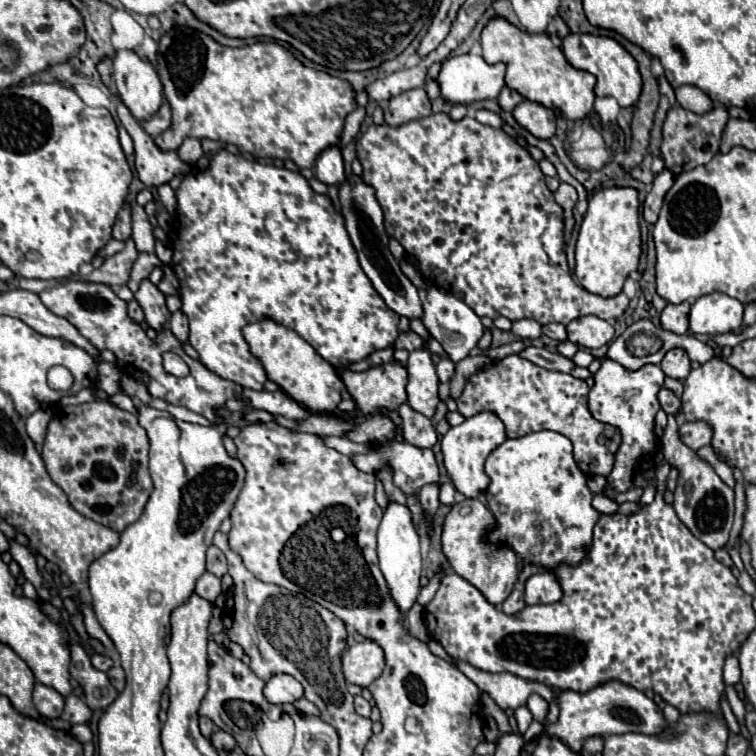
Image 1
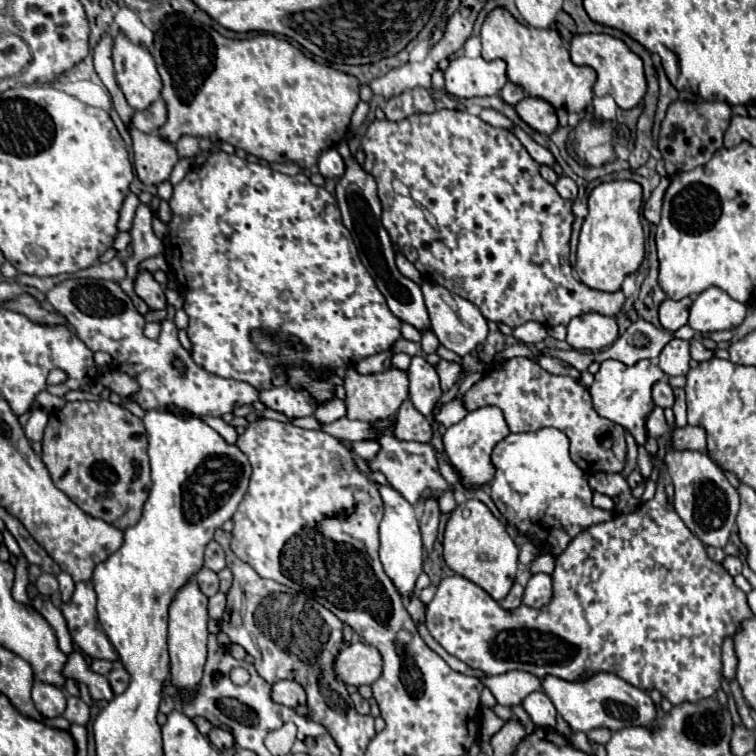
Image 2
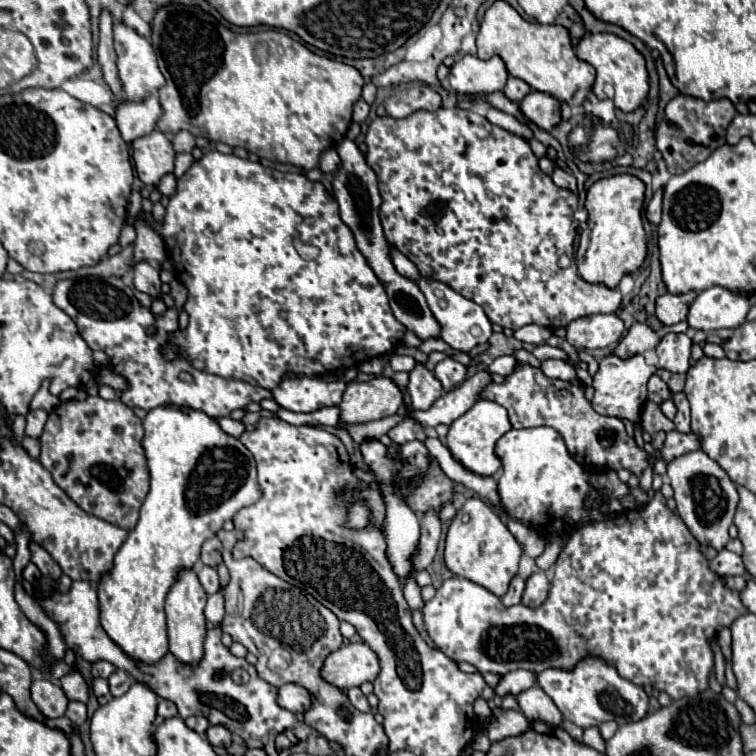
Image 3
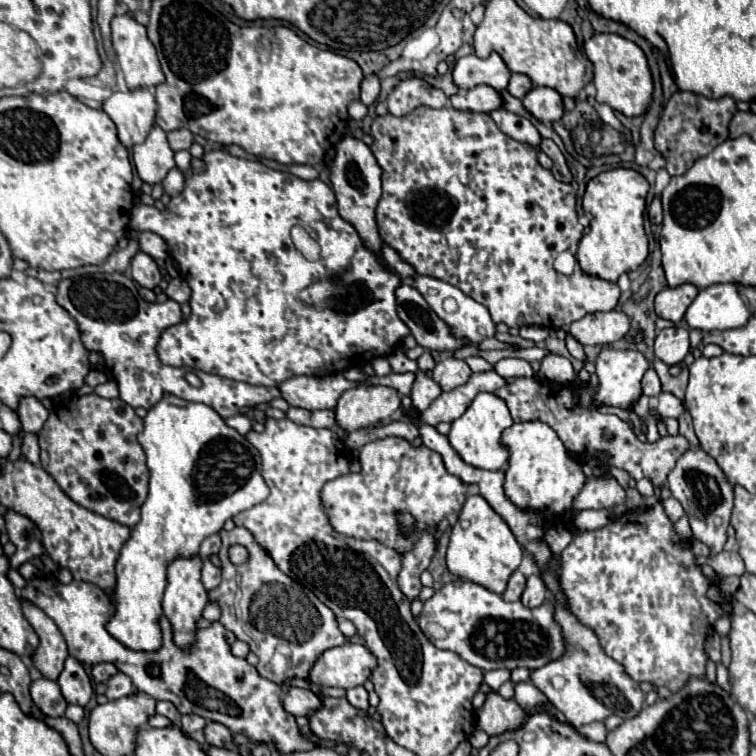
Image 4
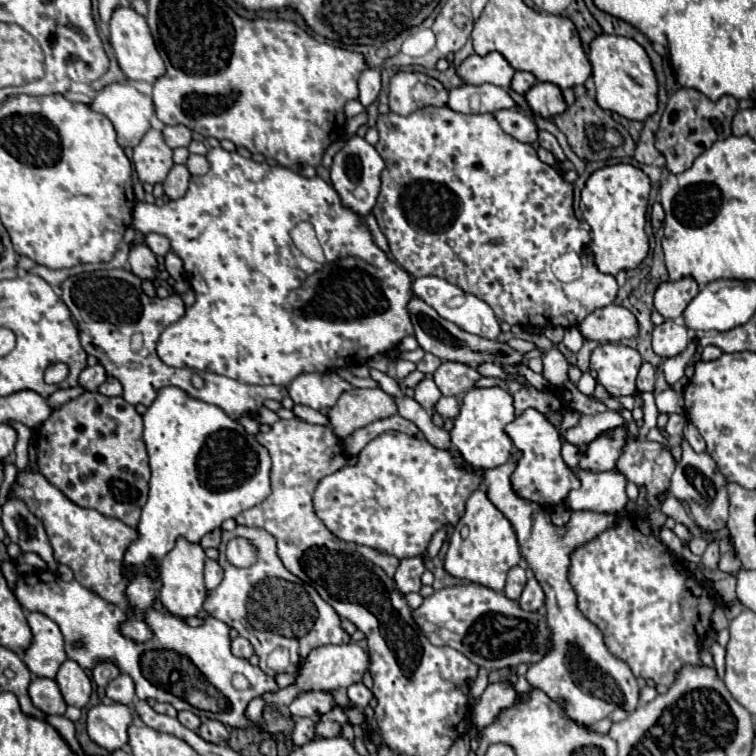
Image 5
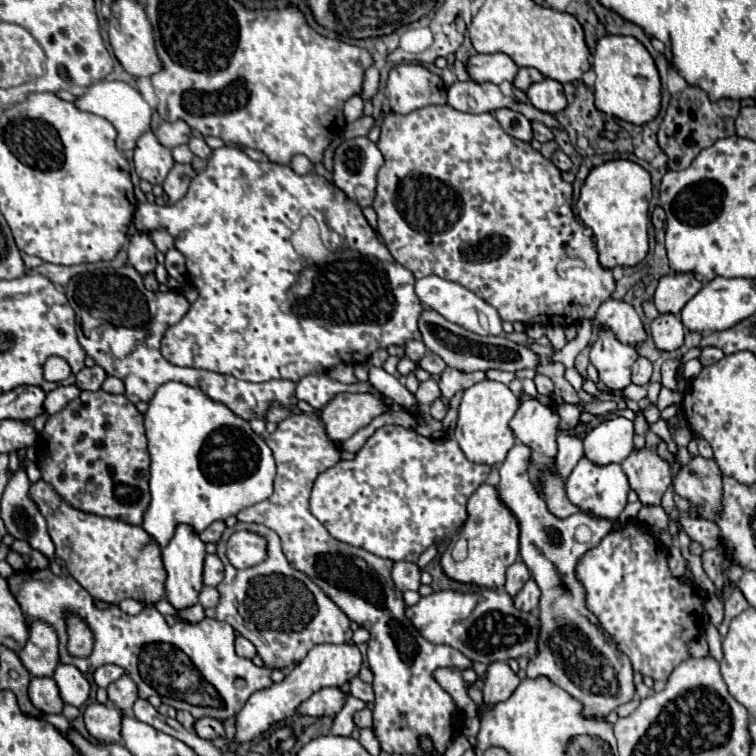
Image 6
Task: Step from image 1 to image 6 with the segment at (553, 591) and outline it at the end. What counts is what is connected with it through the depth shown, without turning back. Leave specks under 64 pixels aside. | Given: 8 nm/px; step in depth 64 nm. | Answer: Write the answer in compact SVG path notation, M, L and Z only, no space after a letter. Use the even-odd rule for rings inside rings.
M530 578L524 588L514 596L514 606L518 610L524 610L524 612L532 612L538 608L538 602L540 602L540 588L538 584Z

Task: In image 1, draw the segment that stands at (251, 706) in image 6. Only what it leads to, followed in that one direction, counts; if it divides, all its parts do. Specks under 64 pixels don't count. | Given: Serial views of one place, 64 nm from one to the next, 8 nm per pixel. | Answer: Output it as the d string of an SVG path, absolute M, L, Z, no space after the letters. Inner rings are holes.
M364 640L350 646L342 656L342 672L346 682L358 684L362 688L370 686L372 680L376 680L382 674L382 668L384 652L372 640Z

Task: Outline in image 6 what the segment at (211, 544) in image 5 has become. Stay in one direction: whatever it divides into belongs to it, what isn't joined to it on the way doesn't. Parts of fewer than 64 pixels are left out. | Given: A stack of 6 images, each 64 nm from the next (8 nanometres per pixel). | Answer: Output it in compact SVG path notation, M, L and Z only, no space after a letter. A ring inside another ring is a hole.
M222 520L212 522L206 530L202 530L202 532L200 532L200 540L204 540L204 542L218 542L224 530L226 530L226 524L224 524Z

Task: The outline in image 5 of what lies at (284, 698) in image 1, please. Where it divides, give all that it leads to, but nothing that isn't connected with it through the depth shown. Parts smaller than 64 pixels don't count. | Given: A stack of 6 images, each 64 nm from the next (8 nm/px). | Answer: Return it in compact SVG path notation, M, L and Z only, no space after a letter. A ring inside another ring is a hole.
M304 692L290 704L292 716L306 716L318 720L322 714L330 712L336 706L336 700L330 692Z

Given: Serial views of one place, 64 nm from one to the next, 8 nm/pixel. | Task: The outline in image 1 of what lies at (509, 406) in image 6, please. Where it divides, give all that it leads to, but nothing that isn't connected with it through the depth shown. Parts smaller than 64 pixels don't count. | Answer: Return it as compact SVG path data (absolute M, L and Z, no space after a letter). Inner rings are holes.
M480 412L476 416L470 416L460 426L452 426L442 436L440 442L442 442L446 472L452 478L458 492L462 492L468 498L480 498L486 492L486 488L490 484L490 478L484 472L484 462L486 462L488 454L494 448L498 448L504 440L506 440L504 422L494 412Z

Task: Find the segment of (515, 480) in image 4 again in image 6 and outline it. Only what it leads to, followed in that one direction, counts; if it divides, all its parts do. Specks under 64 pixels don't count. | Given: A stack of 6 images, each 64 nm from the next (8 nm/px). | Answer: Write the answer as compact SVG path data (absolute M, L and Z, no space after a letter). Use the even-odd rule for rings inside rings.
M520 392L520 406L510 420L514 436L532 448L532 468L552 468L556 456L556 432L560 416L554 408L544 406L536 396Z

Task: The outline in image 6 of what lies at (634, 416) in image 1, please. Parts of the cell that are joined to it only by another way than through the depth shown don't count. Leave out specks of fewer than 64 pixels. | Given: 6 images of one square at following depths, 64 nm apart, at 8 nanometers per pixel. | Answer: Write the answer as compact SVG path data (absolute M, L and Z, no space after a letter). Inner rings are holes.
M600 326L590 350L590 362L598 368L600 380L614 390L626 388L630 380L630 368L636 362L636 348L620 342L608 326Z

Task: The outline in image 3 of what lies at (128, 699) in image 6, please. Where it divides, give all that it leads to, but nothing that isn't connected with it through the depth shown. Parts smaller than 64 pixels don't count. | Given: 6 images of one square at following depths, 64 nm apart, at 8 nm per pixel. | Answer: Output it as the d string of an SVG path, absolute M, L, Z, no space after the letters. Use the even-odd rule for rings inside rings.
M116 670L110 678L108 678L108 686L110 686L110 696L122 696L128 692L128 688L132 686L132 676L124 670Z

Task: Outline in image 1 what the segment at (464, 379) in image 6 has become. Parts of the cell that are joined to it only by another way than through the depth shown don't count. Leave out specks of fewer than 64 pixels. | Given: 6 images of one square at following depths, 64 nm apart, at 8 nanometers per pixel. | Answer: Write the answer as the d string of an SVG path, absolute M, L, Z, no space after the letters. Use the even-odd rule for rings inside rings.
M444 358L436 364L436 372L438 372L438 378L440 378L440 398L442 400L448 400L448 396L450 396L450 378L454 376L454 368L456 368L456 364L448 358Z

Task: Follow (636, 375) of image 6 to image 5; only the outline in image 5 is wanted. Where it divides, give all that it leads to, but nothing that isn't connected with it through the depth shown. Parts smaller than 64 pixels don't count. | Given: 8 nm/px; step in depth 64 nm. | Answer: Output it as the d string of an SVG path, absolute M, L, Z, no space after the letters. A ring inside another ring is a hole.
M642 362L640 370L638 370L638 378L636 378L636 388L638 388L640 392L644 392L644 390L652 392L652 390L654 390L654 380L656 380L654 366L648 364L648 362Z

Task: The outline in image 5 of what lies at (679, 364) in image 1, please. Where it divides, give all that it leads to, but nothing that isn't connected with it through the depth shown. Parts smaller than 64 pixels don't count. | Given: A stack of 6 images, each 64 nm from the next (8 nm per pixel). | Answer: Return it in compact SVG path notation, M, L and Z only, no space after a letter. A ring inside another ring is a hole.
M664 320L652 330L652 348L662 358L678 356L688 346L688 330L682 322Z

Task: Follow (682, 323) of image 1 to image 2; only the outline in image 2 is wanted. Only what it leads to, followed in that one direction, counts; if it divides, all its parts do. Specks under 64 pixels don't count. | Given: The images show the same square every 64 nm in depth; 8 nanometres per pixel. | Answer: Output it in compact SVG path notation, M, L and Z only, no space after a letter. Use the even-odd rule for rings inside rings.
M666 298L666 300L660 304L660 324L662 324L666 330L670 330L670 332L674 332L674 330L678 330L680 326L688 324L690 304L692 304L690 298L682 298L682 300Z

